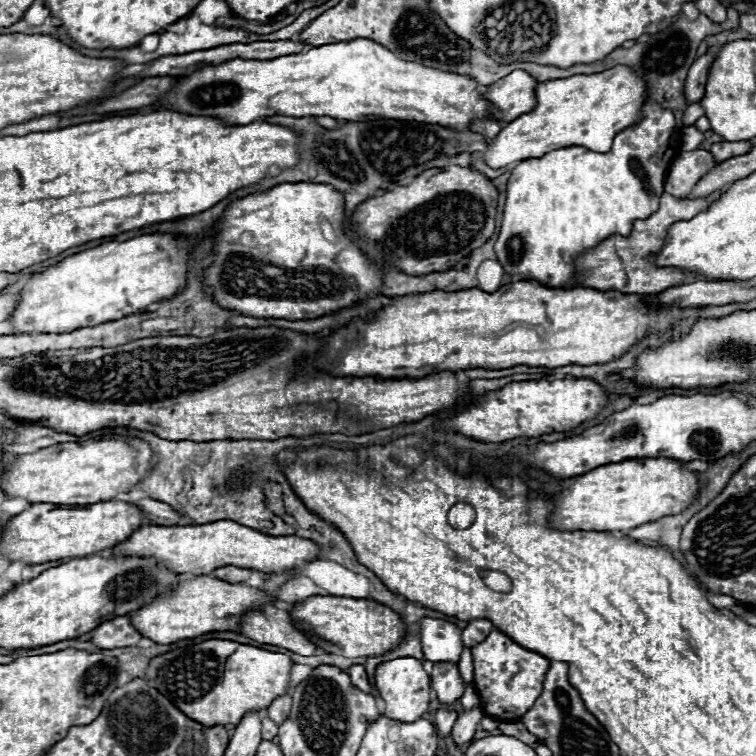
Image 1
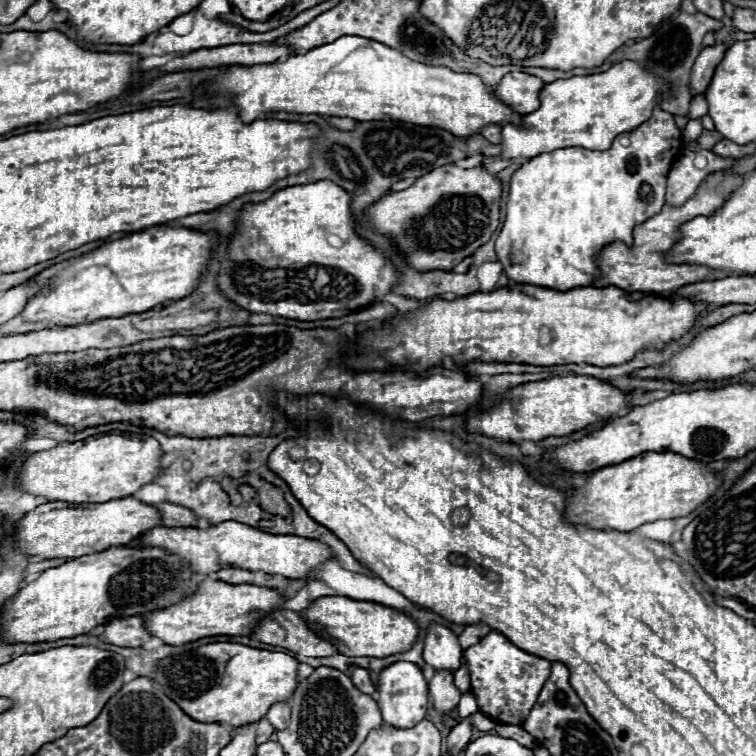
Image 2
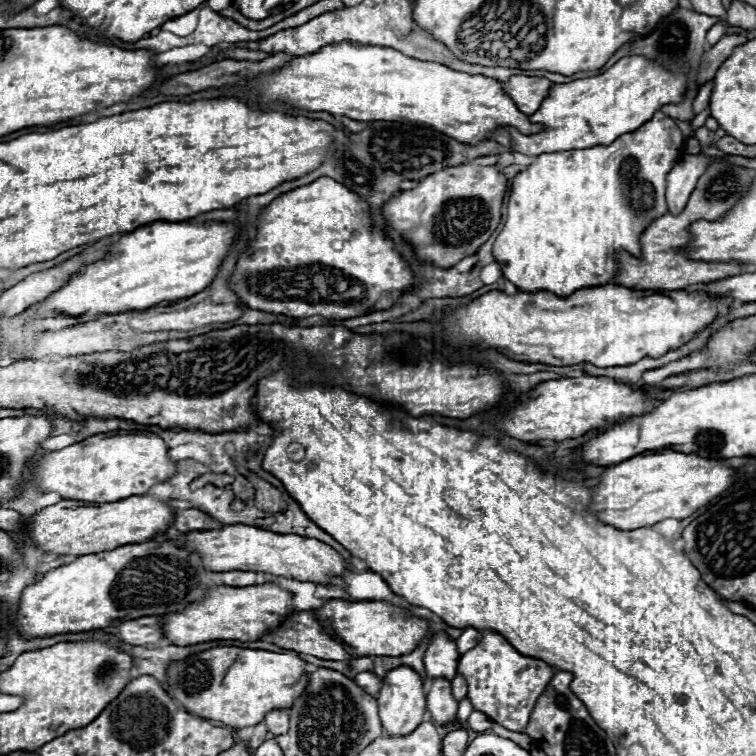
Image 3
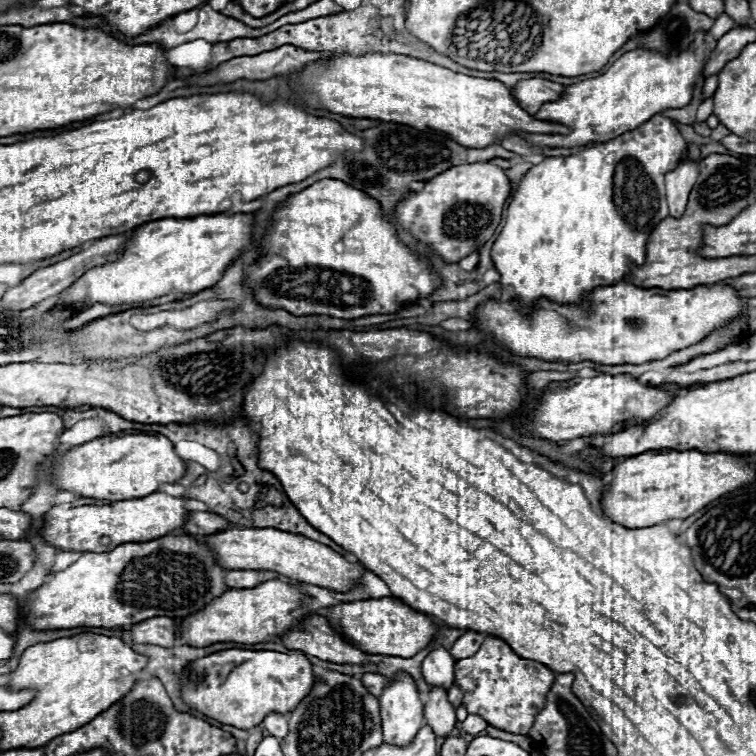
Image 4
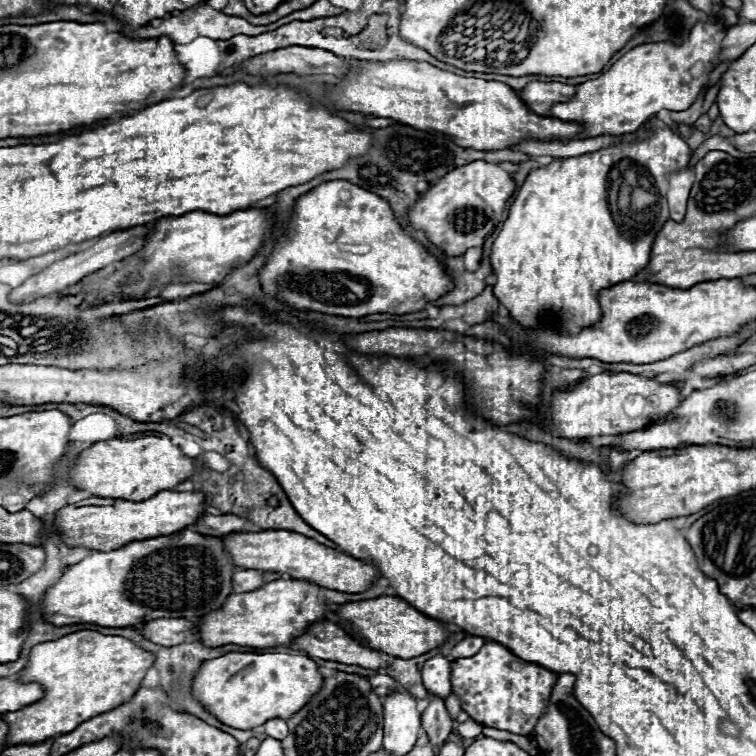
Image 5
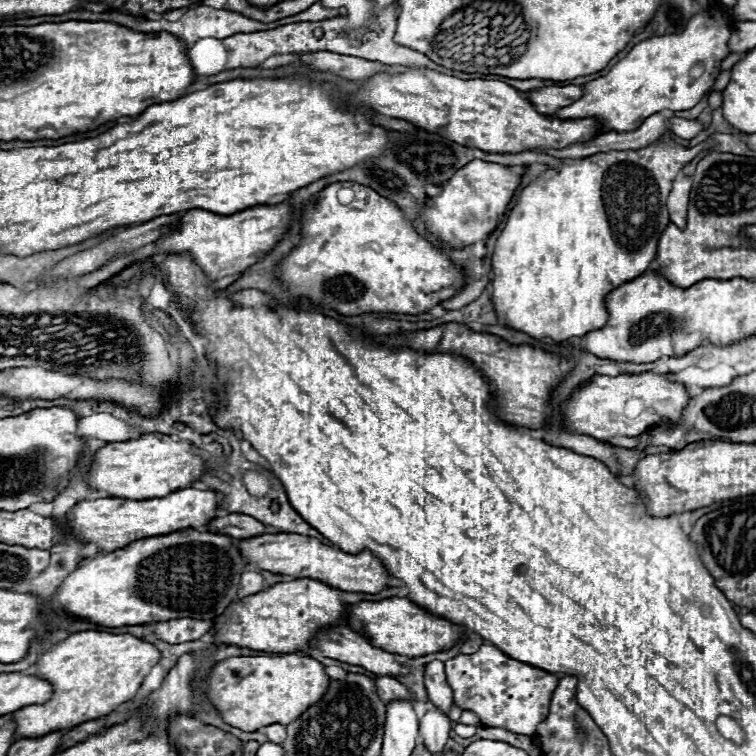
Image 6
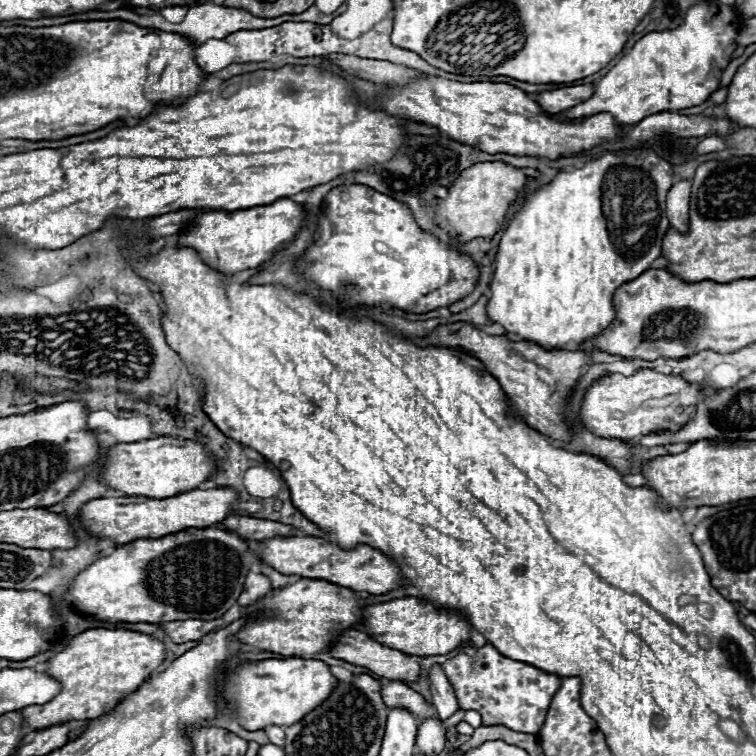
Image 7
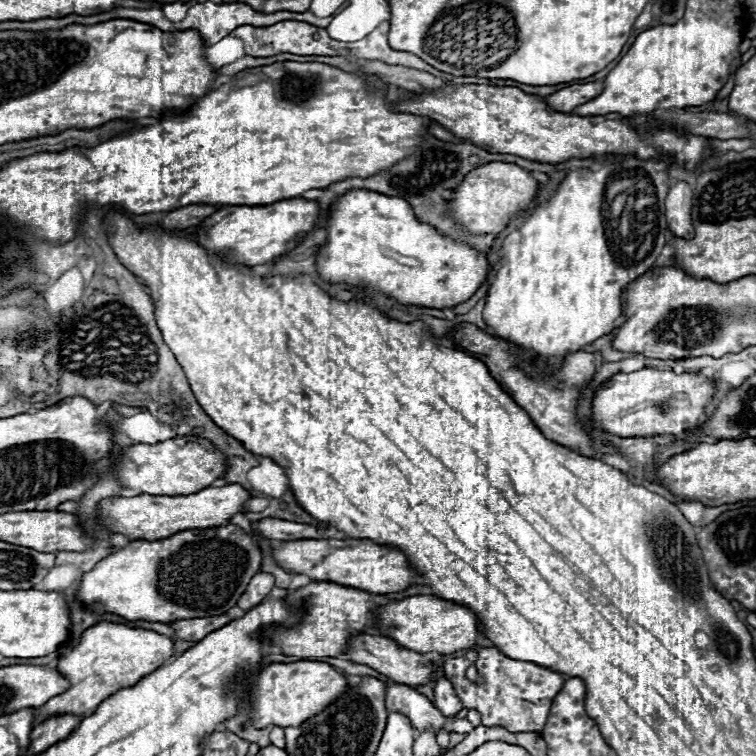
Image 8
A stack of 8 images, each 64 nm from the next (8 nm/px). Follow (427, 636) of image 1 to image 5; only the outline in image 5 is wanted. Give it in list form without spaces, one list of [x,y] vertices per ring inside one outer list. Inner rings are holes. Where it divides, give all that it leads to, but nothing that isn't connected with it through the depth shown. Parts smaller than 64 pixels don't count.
[[[436,654],[434,658],[426,660],[422,666],[422,680],[430,694],[446,698],[452,692],[450,660],[446,660],[442,654]]]

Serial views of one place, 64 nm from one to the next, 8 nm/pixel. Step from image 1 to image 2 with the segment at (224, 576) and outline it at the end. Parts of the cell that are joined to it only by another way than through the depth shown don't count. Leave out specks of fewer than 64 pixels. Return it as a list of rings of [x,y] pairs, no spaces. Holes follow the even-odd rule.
[[[224,568],[218,572],[212,572],[210,578],[214,580],[222,580],[228,584],[250,584],[252,582],[252,572],[250,570],[240,570],[240,568]]]

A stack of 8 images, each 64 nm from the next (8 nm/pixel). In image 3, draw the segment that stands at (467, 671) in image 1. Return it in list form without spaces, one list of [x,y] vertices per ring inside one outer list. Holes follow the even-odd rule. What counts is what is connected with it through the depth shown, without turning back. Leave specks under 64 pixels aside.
[[[456,674],[454,680],[452,680],[452,694],[454,694],[454,698],[456,700],[462,700],[466,696],[466,692],[468,692],[468,688],[466,688],[464,676],[462,674]]]

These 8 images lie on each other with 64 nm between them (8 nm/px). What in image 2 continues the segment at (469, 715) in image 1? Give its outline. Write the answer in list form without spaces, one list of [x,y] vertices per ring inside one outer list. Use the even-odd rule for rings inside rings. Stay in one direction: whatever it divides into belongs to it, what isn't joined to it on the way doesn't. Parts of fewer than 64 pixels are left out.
[[[472,716],[468,718],[462,718],[448,734],[448,750],[450,754],[458,754],[460,750],[464,750],[464,746],[470,742],[470,736],[472,736]]]

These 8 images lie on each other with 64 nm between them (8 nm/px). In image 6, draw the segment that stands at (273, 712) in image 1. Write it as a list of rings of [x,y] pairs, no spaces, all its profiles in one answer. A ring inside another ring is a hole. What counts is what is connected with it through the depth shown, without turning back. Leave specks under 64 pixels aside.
[[[270,724],[270,726],[264,726],[262,732],[268,736],[270,742],[276,742],[276,744],[282,744],[282,740],[286,738],[286,726],[284,726],[284,724]]]

